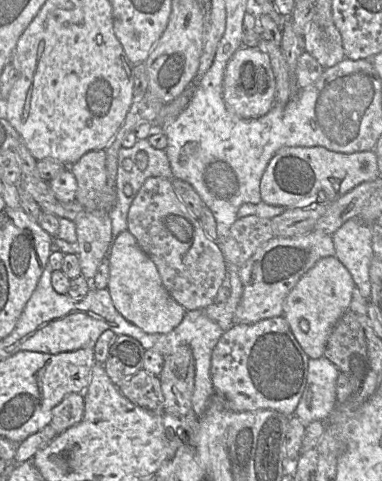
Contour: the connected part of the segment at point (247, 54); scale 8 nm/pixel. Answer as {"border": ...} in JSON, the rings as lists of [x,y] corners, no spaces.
{"border":[[[256,47],[239,48],[226,65],[222,94],[227,109],[239,118],[256,119],[266,115],[276,95],[276,79],[268,56]]]}

